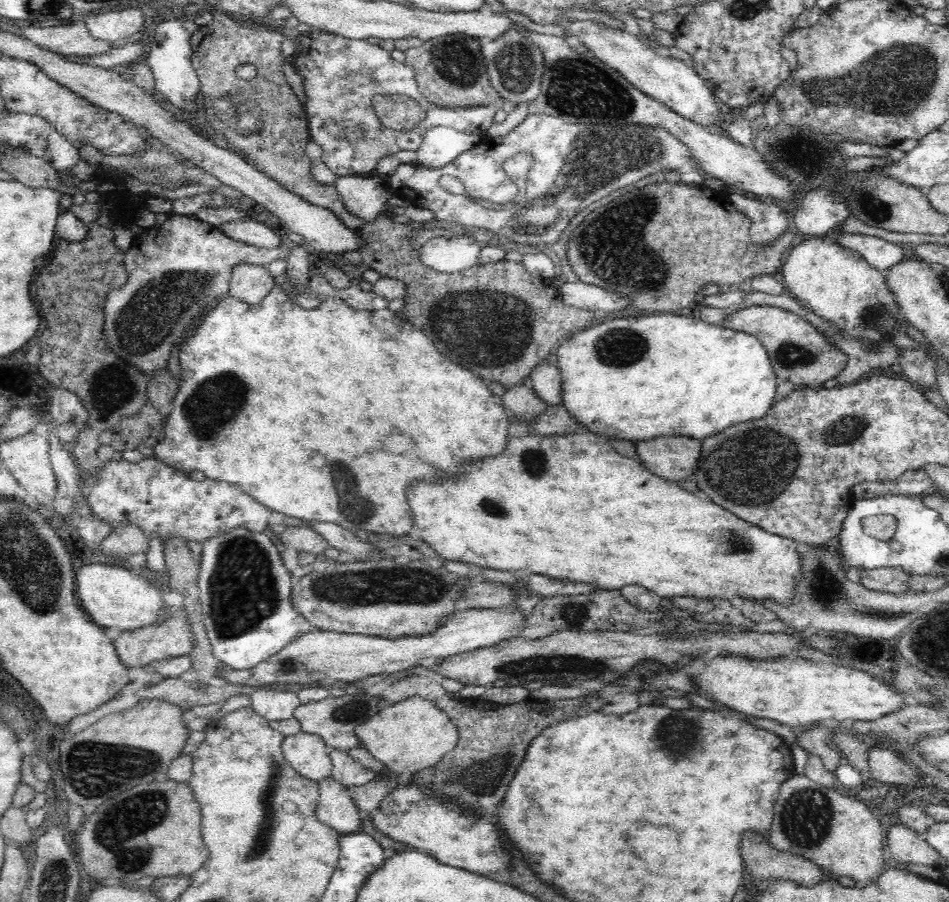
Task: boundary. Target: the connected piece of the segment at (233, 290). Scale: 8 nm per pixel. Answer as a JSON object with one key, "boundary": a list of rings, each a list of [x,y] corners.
{"boundary":[[[239,262],[232,267],[229,295],[249,303],[258,302],[273,289],[274,278],[268,265]]]}

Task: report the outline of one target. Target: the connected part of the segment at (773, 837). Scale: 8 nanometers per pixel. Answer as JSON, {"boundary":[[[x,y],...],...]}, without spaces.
{"boundary":[[[803,772],[794,773],[780,785],[768,833],[770,843],[778,849],[805,856],[835,878],[847,876],[862,884],[868,880],[873,883],[885,869],[883,828],[868,808],[866,802],[818,784]]]}

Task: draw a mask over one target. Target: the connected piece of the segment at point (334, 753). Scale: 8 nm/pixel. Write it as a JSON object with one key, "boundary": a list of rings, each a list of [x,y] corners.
{"boundary":[[[329,749],[328,752],[332,759],[331,776],[338,779],[338,782],[350,787],[360,786],[375,779],[376,772],[358,764],[347,751]]]}

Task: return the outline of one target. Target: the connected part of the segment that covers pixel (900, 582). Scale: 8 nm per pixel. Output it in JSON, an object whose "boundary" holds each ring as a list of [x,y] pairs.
{"boundary":[[[904,567],[860,569],[860,584],[868,590],[904,594],[912,586],[912,572]]]}

